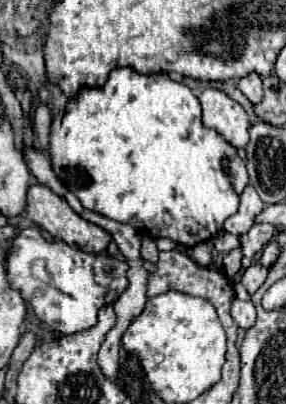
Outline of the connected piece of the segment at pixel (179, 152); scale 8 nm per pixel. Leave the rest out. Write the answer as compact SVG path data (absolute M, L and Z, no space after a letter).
M123 67L123 69L115 69L111 71L109 81L103 87L83 87L77 91L77 95L73 95L67 105L65 105L65 113L63 117L53 117L51 121L51 133L49 133L49 157L51 157L51 167L55 171L55 175L59 175L59 181L73 191L73 195L81 201L83 207L101 213L113 221L119 223L127 223L131 227L135 227L139 233L147 233L157 237L169 237L181 245L197 245L201 241L207 241L211 237L215 237L221 229L223 229L223 221L231 215L235 215L237 205L239 205L239 195L243 191L243 187L249 183L247 177L247 169L245 163L237 157L237 149L231 149L231 143L227 143L215 129L207 129L201 123L201 105L199 99L191 93L191 89L185 83L173 81L167 73L159 73L159 75L143 75L131 67Z

